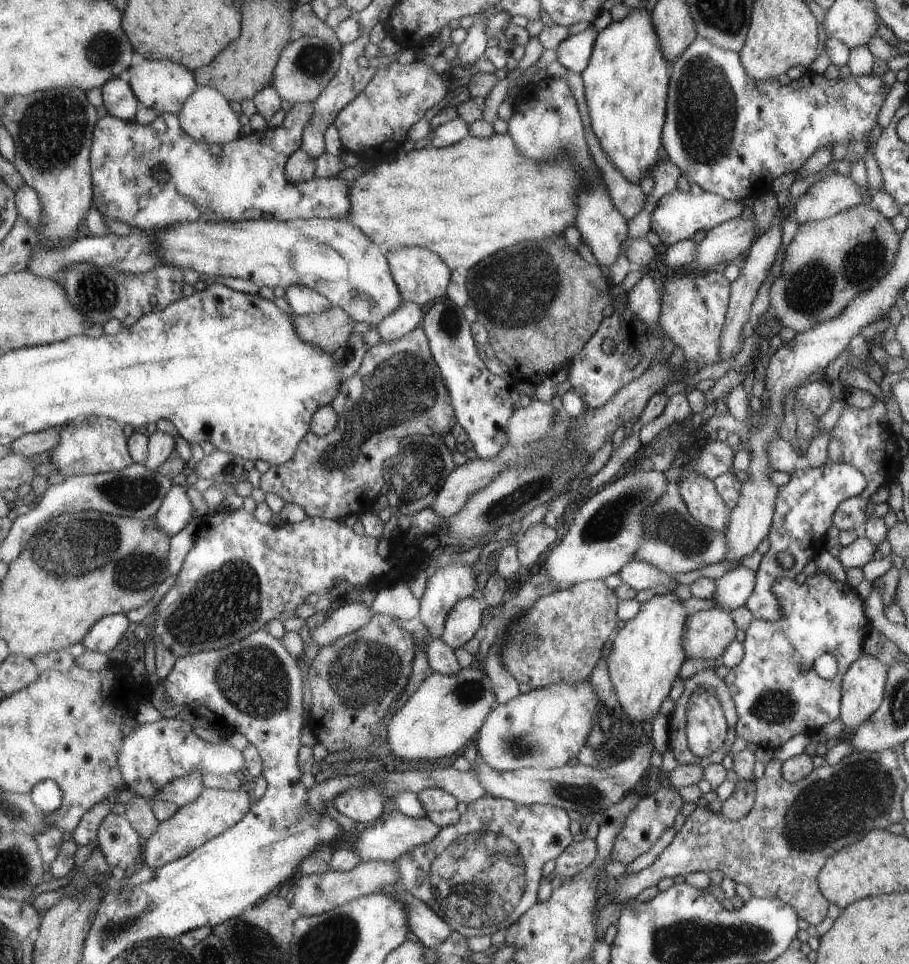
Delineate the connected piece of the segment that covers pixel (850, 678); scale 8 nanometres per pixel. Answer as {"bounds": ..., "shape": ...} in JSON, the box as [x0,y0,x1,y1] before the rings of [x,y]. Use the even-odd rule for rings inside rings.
{"bounds":[839,655,888,728],"shape":[[[861,655],[844,674],[839,720],[857,728],[876,712],[884,698],[888,667],[871,655]]]}

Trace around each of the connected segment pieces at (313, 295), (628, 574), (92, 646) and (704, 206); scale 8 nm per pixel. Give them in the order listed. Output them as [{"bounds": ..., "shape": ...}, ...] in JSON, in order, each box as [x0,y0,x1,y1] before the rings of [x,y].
[{"bounds":[284,285,335,315],"shape":[[[291,285],[285,290],[284,297],[297,315],[321,314],[335,305],[325,295],[305,285]]]},{"bounds":[617,560,675,592],"shape":[[[633,560],[628,562],[617,574],[622,578],[622,582],[639,592],[643,589],[661,585],[670,589],[675,589],[675,577],[672,574],[660,571],[655,565],[647,561]]]},{"bounds":[82,613,131,652],"shape":[[[123,613],[109,615],[97,622],[87,633],[82,643],[90,651],[109,652],[123,640],[123,636],[126,635],[131,625],[129,618]]]},{"bounds":[650,189,744,247],"shape":[[[675,189],[662,195],[656,202],[650,216],[650,230],[655,232],[660,238],[660,242],[668,247],[677,241],[691,239],[695,233],[701,230],[712,229],[726,220],[739,217],[744,214],[742,210],[743,205],[739,201],[730,201],[707,191],[694,196],[689,191],[683,192]]]}]

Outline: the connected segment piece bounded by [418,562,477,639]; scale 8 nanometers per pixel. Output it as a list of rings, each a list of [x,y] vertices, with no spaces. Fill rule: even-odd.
[[[451,564],[429,570],[429,578],[420,597],[418,620],[427,627],[432,639],[444,632],[444,622],[457,601],[469,597],[476,588],[473,564]]]

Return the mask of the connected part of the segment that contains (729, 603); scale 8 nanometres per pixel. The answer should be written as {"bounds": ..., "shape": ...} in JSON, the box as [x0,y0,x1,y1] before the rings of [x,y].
{"bounds":[712,565,755,614],"shape":[[[737,565],[716,579],[716,592],[712,594],[719,609],[731,610],[733,614],[743,608],[755,586],[755,571]]]}

